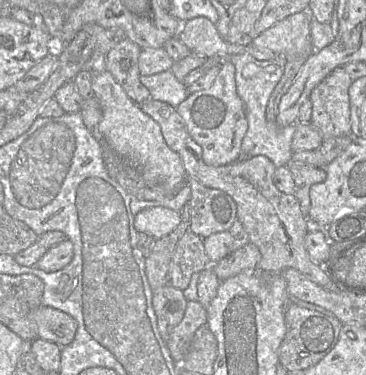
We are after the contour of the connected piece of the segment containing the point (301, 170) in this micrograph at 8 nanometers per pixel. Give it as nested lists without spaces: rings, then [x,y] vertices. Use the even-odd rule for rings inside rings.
[[[290,160],[287,167],[292,173],[295,183],[294,196],[298,199],[302,212],[307,216],[310,210],[310,188],[312,185],[326,180],[325,168],[298,164]]]

